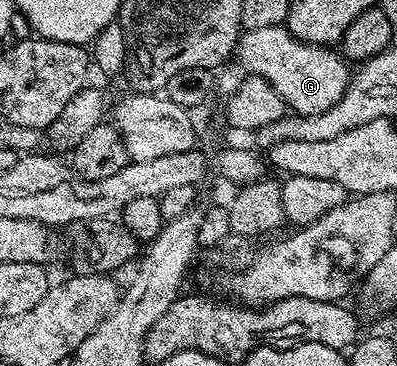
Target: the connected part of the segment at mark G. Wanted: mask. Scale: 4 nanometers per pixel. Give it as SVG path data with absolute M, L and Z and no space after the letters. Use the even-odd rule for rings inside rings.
M282 26L244 31L236 40L234 59L247 74L265 79L295 114L320 115L335 105L348 87L349 64L334 52L327 47L304 43L294 38L287 26Z

